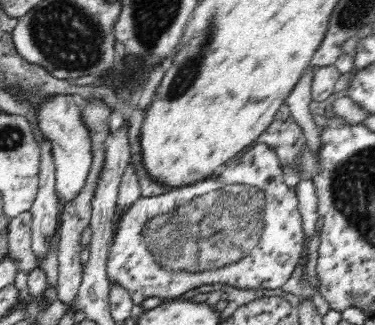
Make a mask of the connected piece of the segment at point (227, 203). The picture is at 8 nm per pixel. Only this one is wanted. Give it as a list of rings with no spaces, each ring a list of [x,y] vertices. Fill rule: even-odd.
[[[259,142],[239,159],[226,162],[222,172],[199,183],[169,190],[155,197],[139,198],[121,217],[109,247],[109,281],[117,281],[139,305],[150,297],[171,301],[203,285],[226,284],[237,289],[278,289],[296,267],[303,247],[301,216],[295,189],[283,182],[275,148]]]

